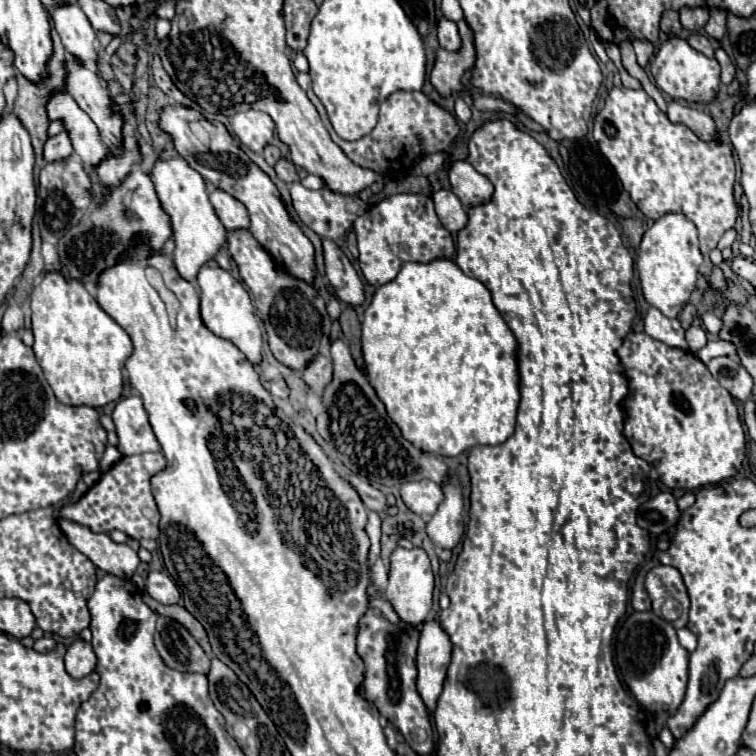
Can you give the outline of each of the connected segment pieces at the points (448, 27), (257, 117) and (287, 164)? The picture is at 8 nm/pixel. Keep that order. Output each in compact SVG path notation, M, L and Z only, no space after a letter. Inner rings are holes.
M446 17L440 19L438 23L438 43L446 51L458 51L462 47L462 39L458 33L458 27L454 21L448 21Z
M248 109L232 117L232 129L248 149L252 149L254 153L262 153L262 149L272 141L274 121L268 113Z
M280 159L278 163L276 163L276 175L278 175L278 179L282 179L284 183L294 183L294 181L298 181L298 173L296 173L296 167L294 167L294 163L292 161L286 161L286 159Z

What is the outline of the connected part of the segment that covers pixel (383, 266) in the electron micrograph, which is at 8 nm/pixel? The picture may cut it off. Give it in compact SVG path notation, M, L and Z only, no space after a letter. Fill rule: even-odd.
M392 195L356 219L354 233L358 237L360 269L366 283L372 287L390 283L404 261L428 263L434 259L452 259L456 253L454 239L440 223L430 195Z

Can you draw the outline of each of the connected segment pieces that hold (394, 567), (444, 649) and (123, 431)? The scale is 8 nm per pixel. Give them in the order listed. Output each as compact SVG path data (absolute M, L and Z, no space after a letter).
M398 547L390 555L390 573L388 573L388 585L384 589L384 595L394 605L396 613L410 625L424 623L430 607L432 607L432 591L434 591L434 575L430 569L430 559L424 549L404 549Z
M426 621L420 629L420 645L416 657L416 667L418 667L416 689L428 713L436 709L450 655L452 655L452 643L448 643L448 635L444 635L440 623Z
M130 395L118 401L112 419L118 433L118 451L122 455L160 451L140 395Z

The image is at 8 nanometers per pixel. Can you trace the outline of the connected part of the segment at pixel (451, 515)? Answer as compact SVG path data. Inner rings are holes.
M450 479L442 485L442 489L444 489L444 501L440 503L432 519L426 523L426 533L436 547L454 549L464 533L462 495L460 487L454 485Z

